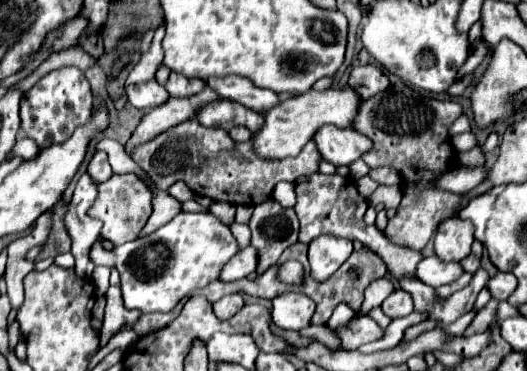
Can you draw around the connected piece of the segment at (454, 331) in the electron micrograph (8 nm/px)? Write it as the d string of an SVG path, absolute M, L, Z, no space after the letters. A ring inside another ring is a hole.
M470 311L465 313L461 318L450 325L440 325L444 332L447 332L449 335L462 335L467 327L470 325L474 317L476 316L477 312Z

